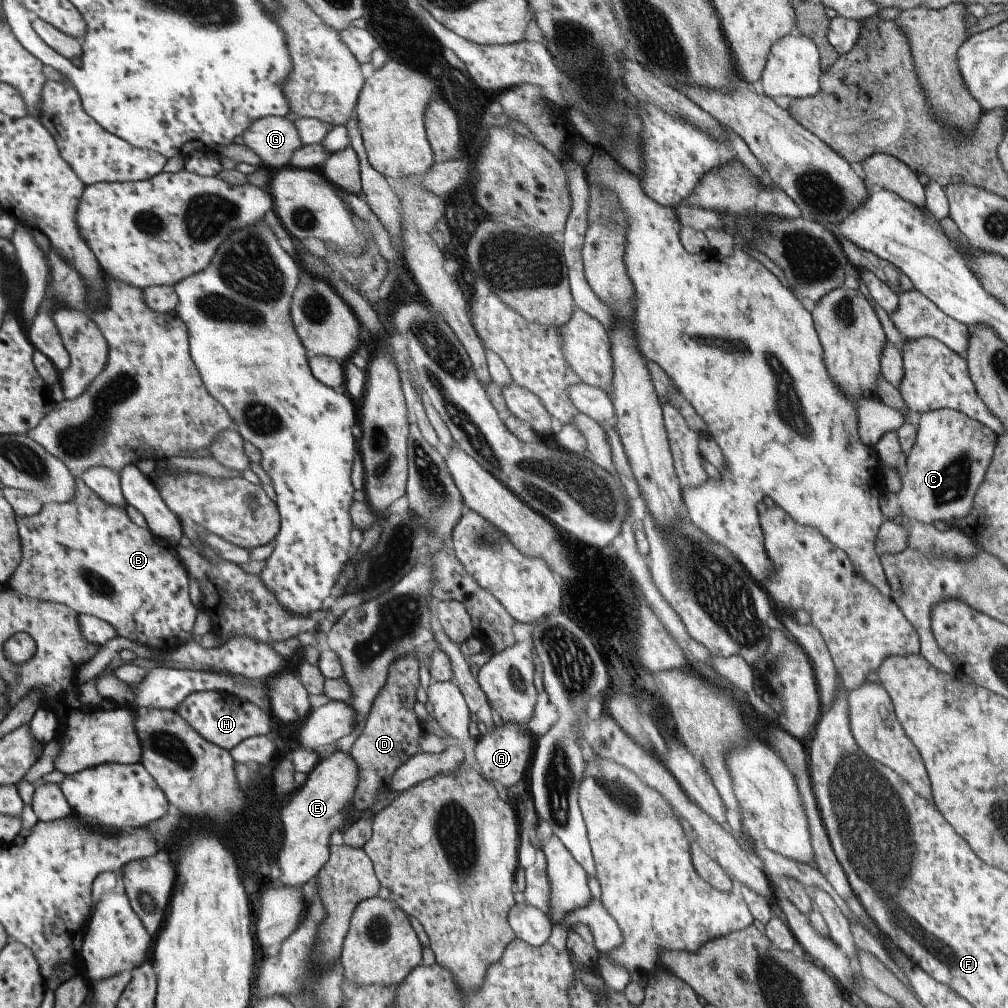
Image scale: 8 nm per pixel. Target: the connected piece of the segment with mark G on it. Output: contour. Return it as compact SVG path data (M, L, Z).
M267 116L255 120L245 132L243 142L259 154L263 166L271 170L290 167L295 150L303 147L293 116Z

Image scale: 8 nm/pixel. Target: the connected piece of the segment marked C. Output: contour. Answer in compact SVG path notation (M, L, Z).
M942 408L921 413L913 446L906 455L904 474L900 478L901 488L895 494L885 491L879 502L883 517L890 520L895 515L905 515L930 525L935 521L946 521L952 525L955 520L964 518L970 511L977 486L984 479L995 443L996 434L990 428L961 411Z

